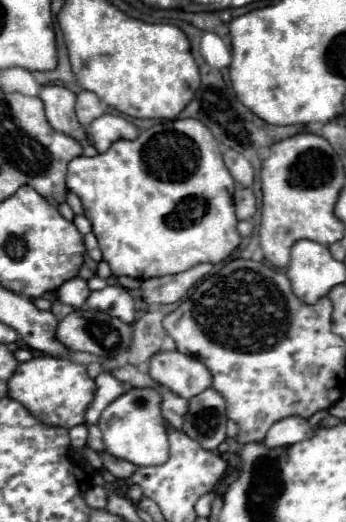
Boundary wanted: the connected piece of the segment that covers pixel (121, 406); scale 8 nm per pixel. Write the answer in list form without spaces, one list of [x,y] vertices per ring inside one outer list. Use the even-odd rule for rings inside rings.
[[[130,388],[114,402],[110,402],[98,422],[104,434],[106,452],[136,466],[164,464],[168,460],[168,432],[160,404],[162,392],[156,388]]]

